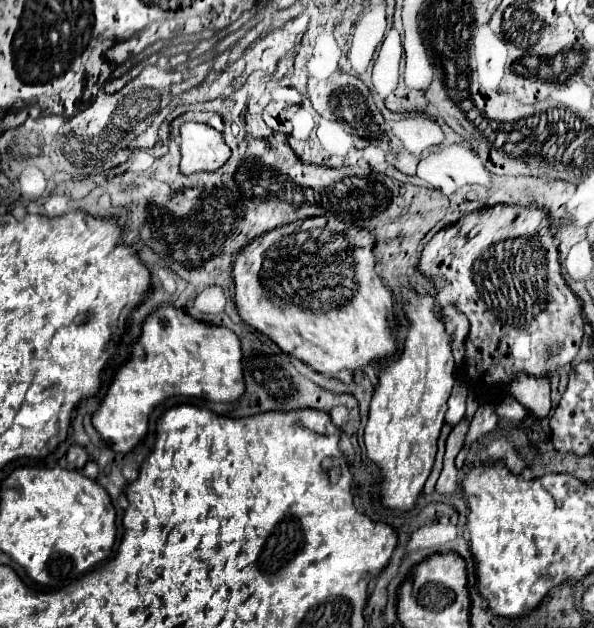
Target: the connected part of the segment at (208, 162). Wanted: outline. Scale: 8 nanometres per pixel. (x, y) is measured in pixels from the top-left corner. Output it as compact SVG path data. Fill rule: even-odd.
M205 123L181 125L181 171L185 175L197 171L215 171L231 157L231 149L223 133Z

